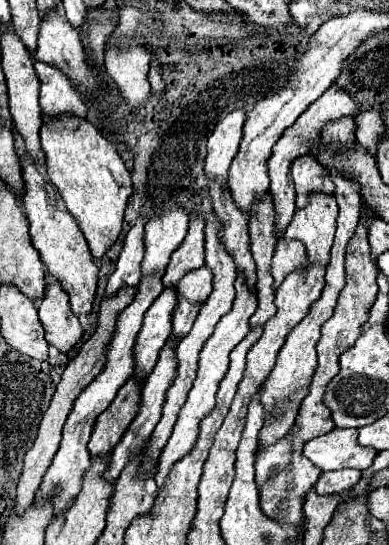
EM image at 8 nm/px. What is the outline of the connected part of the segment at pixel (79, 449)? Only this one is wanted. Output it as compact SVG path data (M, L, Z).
M156 271L152 275L146 275L140 279L140 285L138 285L138 293L136 293L136 299L134 303L130 303L118 317L118 323L116 323L116 335L114 339L110 341L108 345L108 351L106 351L106 367L102 369L102 373L90 383L90 387L86 387L86 391L82 391L82 397L78 397L78 401L74 403L74 409L70 413L70 417L66 419L66 425L64 425L64 433L62 433L62 443L60 443L60 449L58 453L54 455L52 459L52 465L48 467L46 475L44 475L44 481L42 481L42 487L36 495L36 501L38 505L42 505L42 499L46 497L48 491L52 489L60 489L60 495L56 495L52 499L52 505L54 505L54 513L56 511L62 511L70 505L70 501L74 501L74 495L76 491L80 491L82 487L82 475L86 471L86 467L90 467L90 451L88 451L88 439L92 435L92 427L96 423L96 417L108 407L108 403L116 397L118 389L126 383L126 379L132 375L134 371L134 345L136 345L136 335L142 327L142 319L144 319L144 311L154 303L154 299L162 293L164 285L162 285L162 273Z

